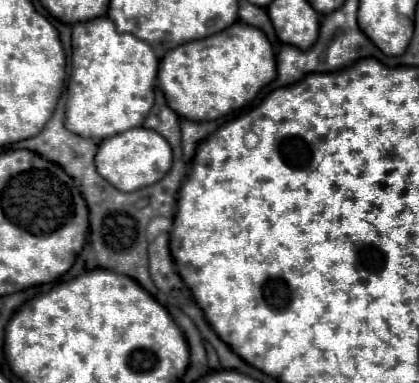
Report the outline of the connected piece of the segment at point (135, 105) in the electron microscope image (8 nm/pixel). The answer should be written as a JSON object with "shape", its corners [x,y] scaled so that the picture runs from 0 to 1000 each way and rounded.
{"shape":[[[260,47],[174,68],[169,198],[160,225],[155,334],[174,350],[246,366],[341,324],[370,261],[379,157],[360,120],[317,89],[284,89]]]}

